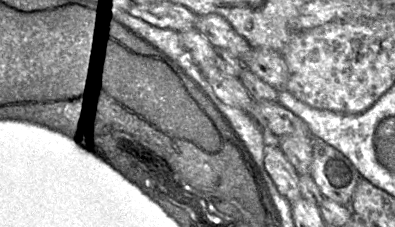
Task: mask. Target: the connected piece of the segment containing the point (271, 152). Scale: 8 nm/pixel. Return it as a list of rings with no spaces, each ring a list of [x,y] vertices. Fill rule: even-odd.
[[[278,145],[267,147],[264,165],[278,191],[285,198],[293,202],[302,197],[299,175]]]

